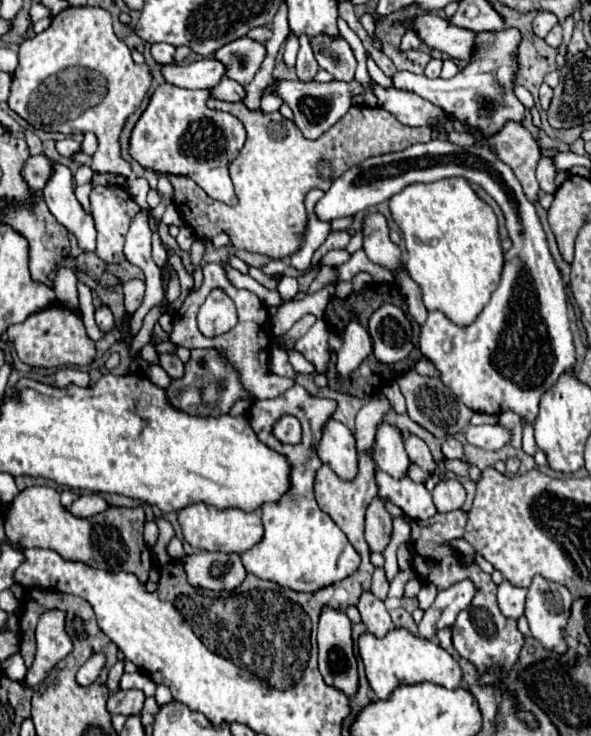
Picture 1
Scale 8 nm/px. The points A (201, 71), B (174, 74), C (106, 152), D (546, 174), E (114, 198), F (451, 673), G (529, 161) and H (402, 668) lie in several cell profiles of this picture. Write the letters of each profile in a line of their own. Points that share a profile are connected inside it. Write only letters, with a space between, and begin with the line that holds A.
A B
C
D
E
F H
G

